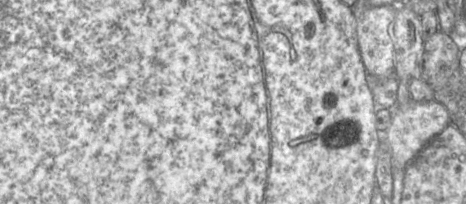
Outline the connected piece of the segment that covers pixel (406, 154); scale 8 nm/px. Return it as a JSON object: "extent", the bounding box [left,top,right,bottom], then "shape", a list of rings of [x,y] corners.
{"extent":[381,100,450,168],"shape":[[[435,100],[429,102],[411,101],[407,105],[398,106],[396,109],[393,109],[389,128],[385,133],[381,133],[382,140],[390,151],[392,167],[406,168],[426,144],[449,124],[450,117],[447,109]]]}

